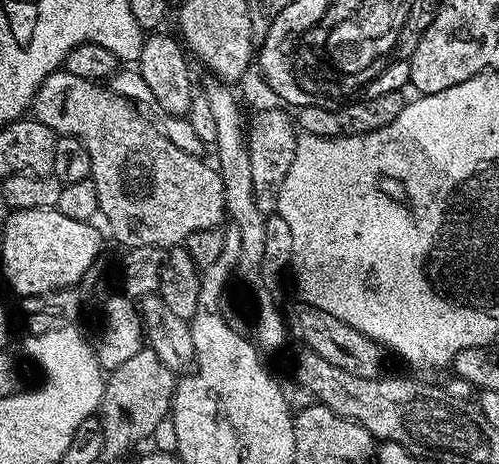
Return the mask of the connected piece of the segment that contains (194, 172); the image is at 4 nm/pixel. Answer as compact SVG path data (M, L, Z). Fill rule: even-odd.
M64 71L47 75L47 79L43 79L39 91L33 96L31 117L32 120L43 123L52 133L62 137L74 137L79 139L79 143L83 143L83 147L87 147L87 155L91 157L91 180L95 183L95 191L97 192L97 208L100 216L102 218L105 216L105 221L109 224L109 229L113 232L114 239L119 244L125 245L124 247L129 249L134 249L135 247L159 247L168 251L173 246L180 246L187 239L187 235L191 235L195 231L217 229L226 224L225 192L223 191L220 172L212 164L209 164L210 166L204 165L201 162L202 158L198 154L179 151L179 147L175 147L175 143L170 143L169 140L163 139L163 135L159 135L159 131L155 131L155 127L145 118L145 114L137 106L131 104L127 99L115 95L111 89L104 87L102 84L96 81L88 81L87 79L79 79L79 75L71 75Z

